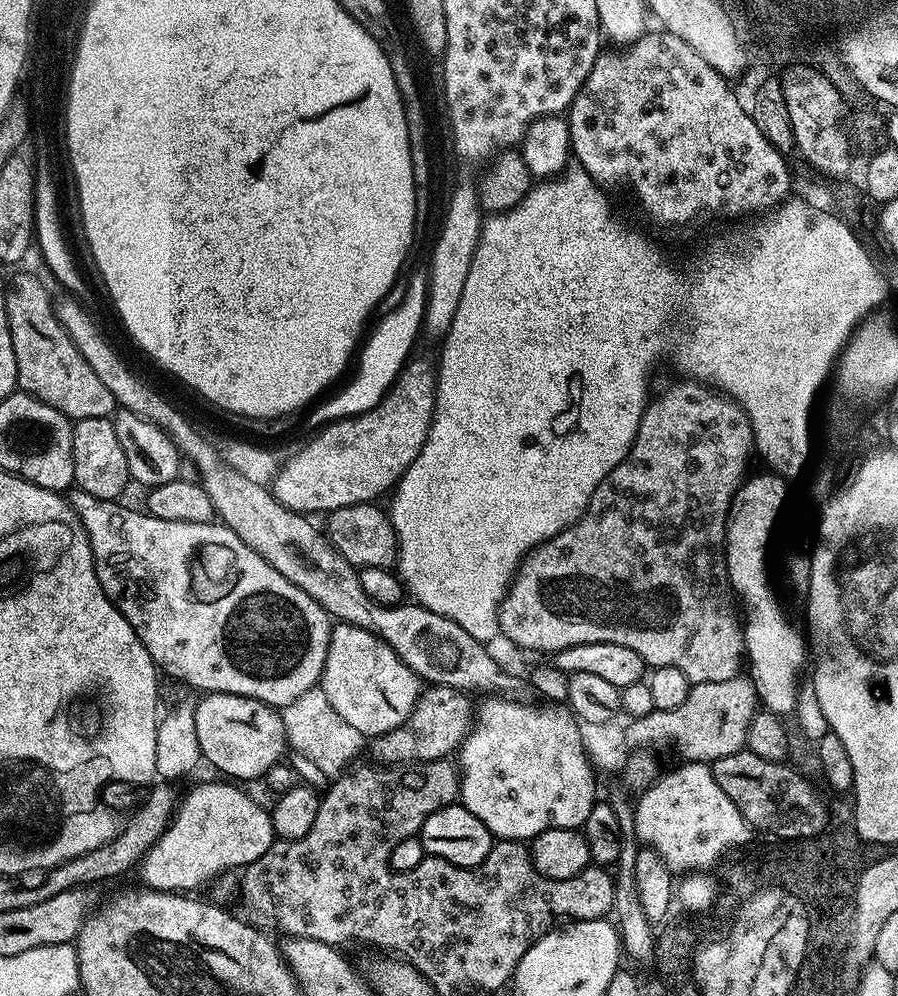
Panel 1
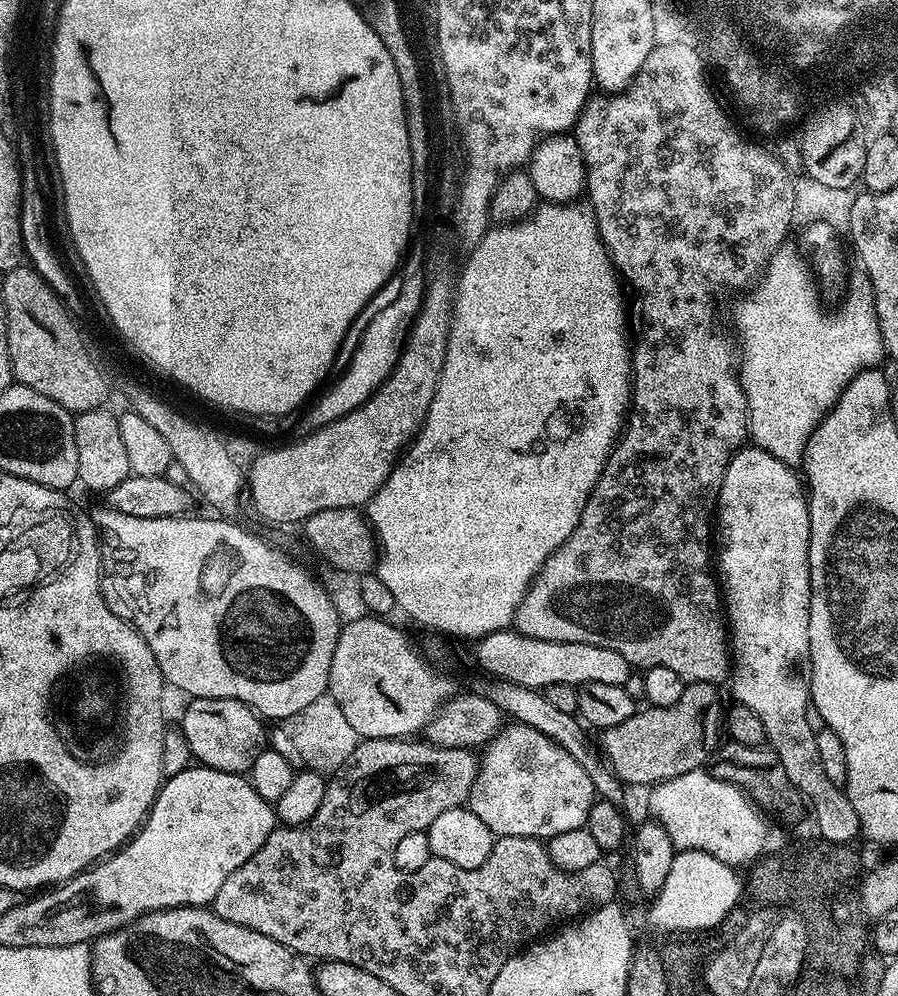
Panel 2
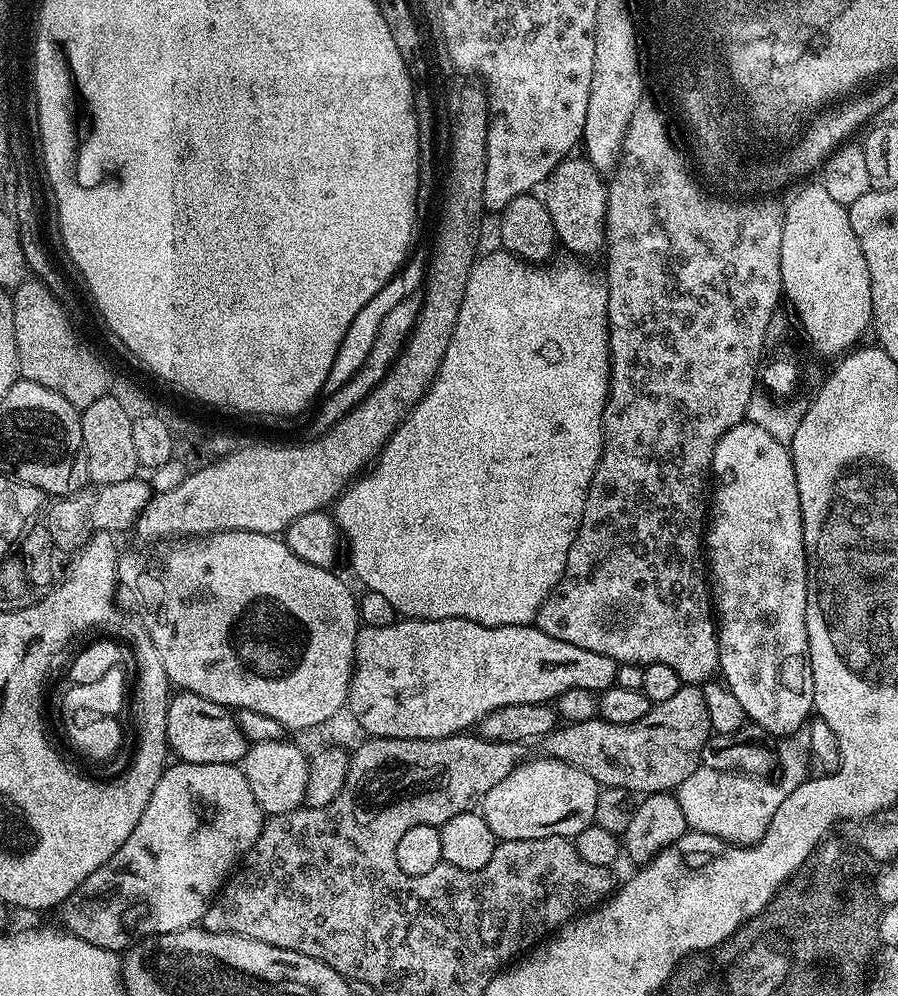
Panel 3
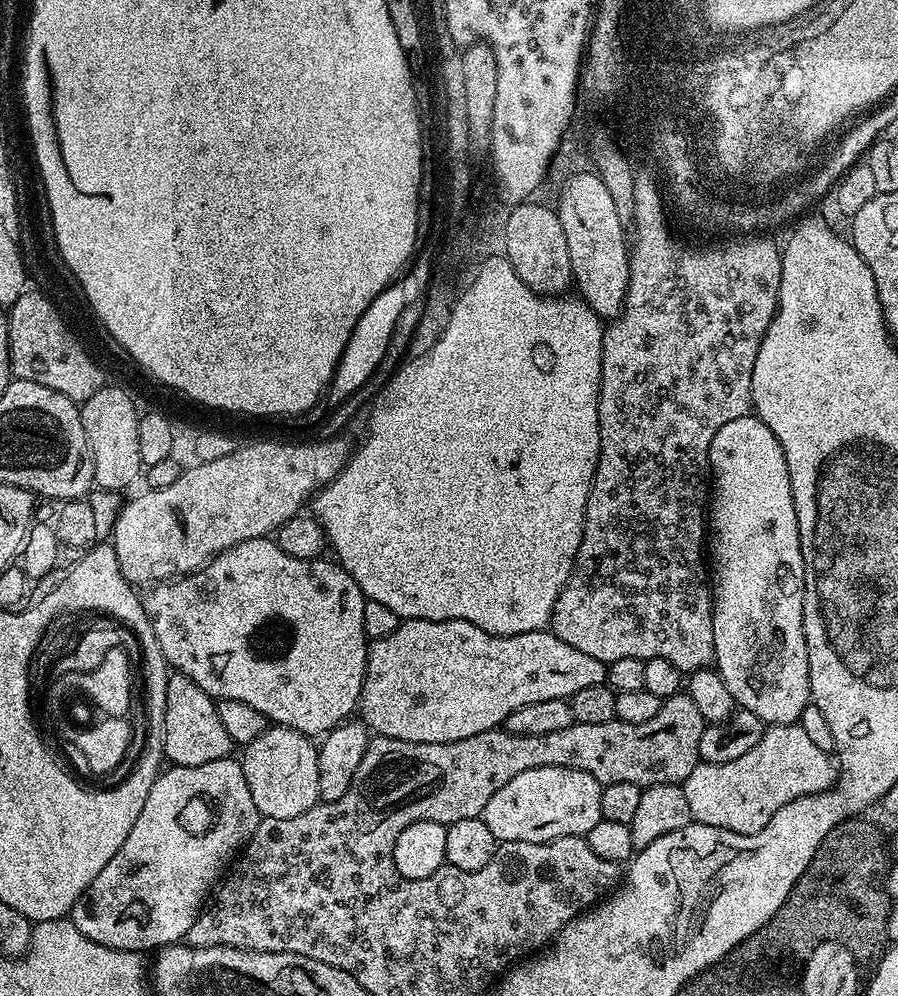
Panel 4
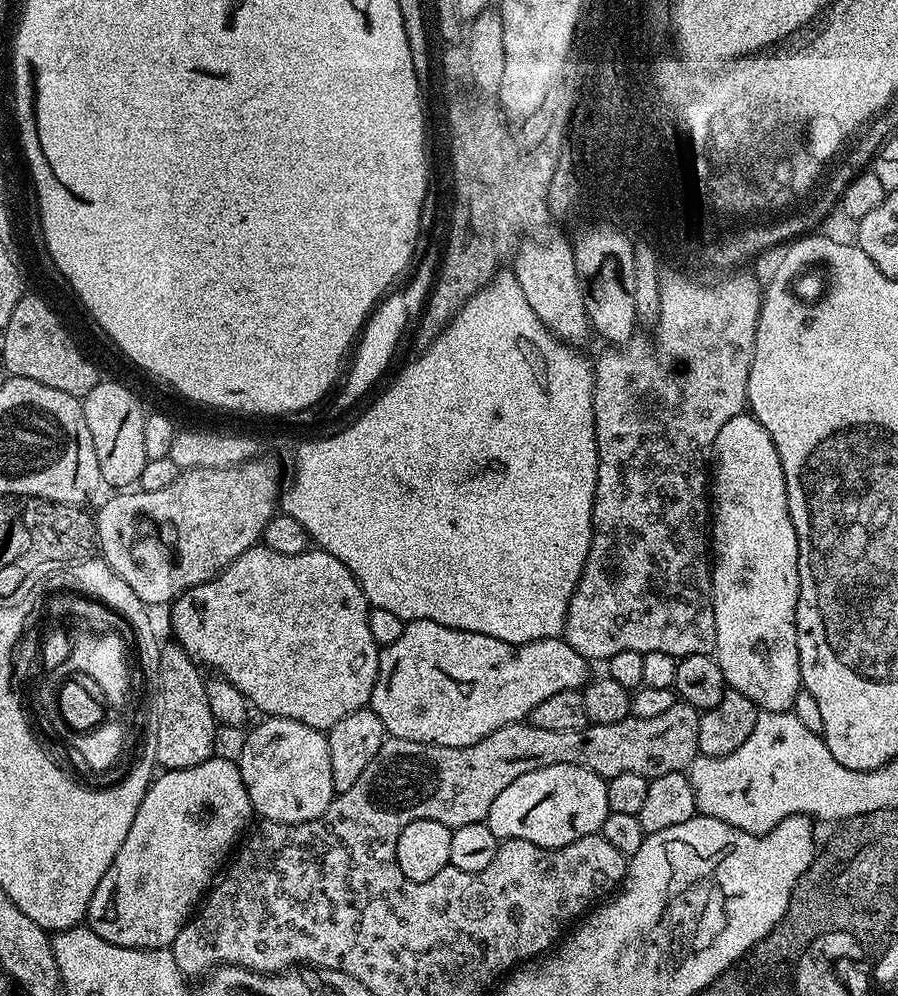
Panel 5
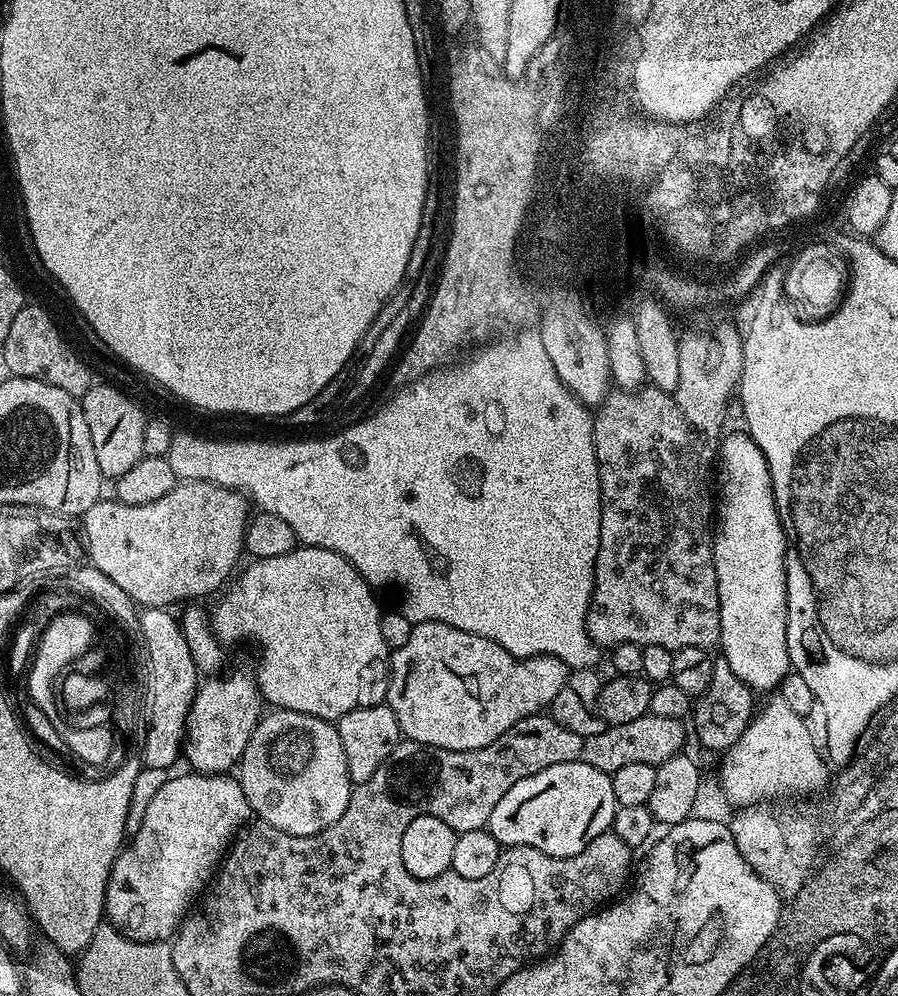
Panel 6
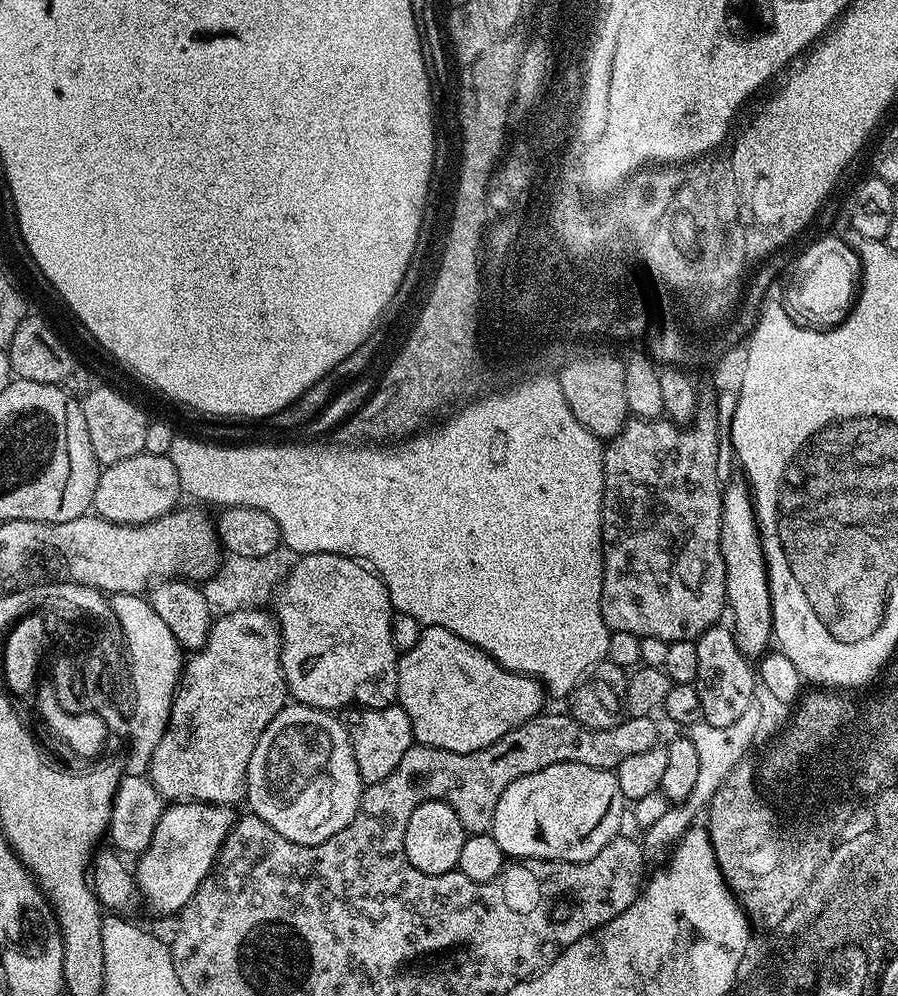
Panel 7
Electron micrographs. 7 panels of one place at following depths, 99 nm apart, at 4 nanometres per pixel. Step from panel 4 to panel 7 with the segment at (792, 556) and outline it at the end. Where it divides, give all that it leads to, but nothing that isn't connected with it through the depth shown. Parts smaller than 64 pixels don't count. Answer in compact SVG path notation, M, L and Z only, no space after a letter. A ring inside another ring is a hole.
M733 478L722 488L720 549L722 562L726 566L726 608L730 616L732 612L730 627L736 637L736 645L745 656L759 658L769 651L774 640L772 599L768 589L768 568L764 565L760 528L756 524L756 509L752 507L752 494L747 483L740 478Z

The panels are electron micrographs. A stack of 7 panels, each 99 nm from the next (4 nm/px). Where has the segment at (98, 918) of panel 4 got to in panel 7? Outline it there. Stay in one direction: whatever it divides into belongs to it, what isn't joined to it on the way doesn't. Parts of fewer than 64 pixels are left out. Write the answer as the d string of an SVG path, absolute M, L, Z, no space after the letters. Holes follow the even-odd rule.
M172 802L165 807L158 818L158 826L154 830L154 838L150 838L150 846L139 853L137 864L134 864L136 887L142 900L145 900L156 912L172 912L179 914L194 898L198 886L208 877L209 870L216 862L216 855L233 826L233 809L222 804L198 804L195 802Z

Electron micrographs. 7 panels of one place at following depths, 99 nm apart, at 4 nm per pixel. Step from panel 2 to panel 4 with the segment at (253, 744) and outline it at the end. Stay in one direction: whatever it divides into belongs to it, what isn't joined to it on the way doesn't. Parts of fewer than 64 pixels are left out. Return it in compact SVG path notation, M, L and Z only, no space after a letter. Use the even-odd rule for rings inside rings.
M179 674L168 677L166 710L164 711L164 754L175 767L202 766L233 755L230 734L218 719L216 700L208 696L190 678Z

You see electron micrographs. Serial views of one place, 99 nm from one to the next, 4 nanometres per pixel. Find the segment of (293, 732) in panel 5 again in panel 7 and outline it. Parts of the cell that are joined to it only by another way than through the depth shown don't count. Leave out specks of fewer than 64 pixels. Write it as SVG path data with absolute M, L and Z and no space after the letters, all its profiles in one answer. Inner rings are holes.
M285 703L270 726L262 730L262 738L250 754L244 787L251 815L274 826L290 842L321 844L338 834L356 816L362 791L358 762L354 762L343 719L322 708Z

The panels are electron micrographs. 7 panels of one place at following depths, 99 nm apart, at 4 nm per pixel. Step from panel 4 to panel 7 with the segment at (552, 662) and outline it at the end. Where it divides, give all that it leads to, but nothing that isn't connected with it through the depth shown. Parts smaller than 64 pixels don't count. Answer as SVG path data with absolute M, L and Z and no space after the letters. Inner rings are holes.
M425 627L418 642L410 646L396 662L396 696L398 707L406 710L412 727L412 738L417 745L425 748L441 748L447 752L477 752L510 734L518 726L541 715L545 707L546 689L533 676L523 676L521 672L511 672L491 660L478 646L450 634L445 628Z

